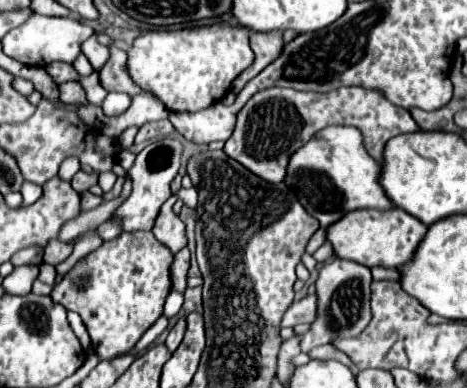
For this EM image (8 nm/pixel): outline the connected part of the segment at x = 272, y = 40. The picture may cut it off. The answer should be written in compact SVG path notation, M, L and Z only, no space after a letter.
M283 30L251 32L251 34L253 34L251 44L255 52L255 62L233 82L233 88L231 88L233 94L239 94L251 78L255 78L265 66L269 66L283 52Z

